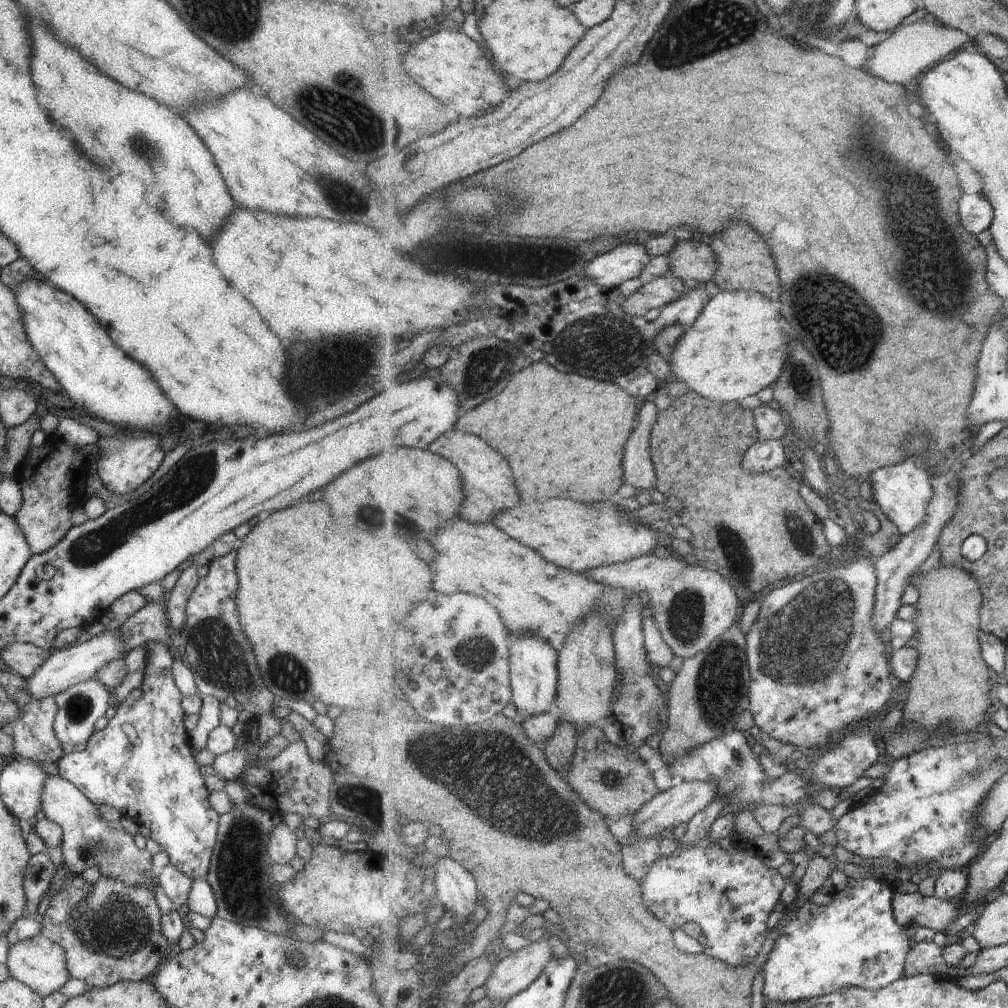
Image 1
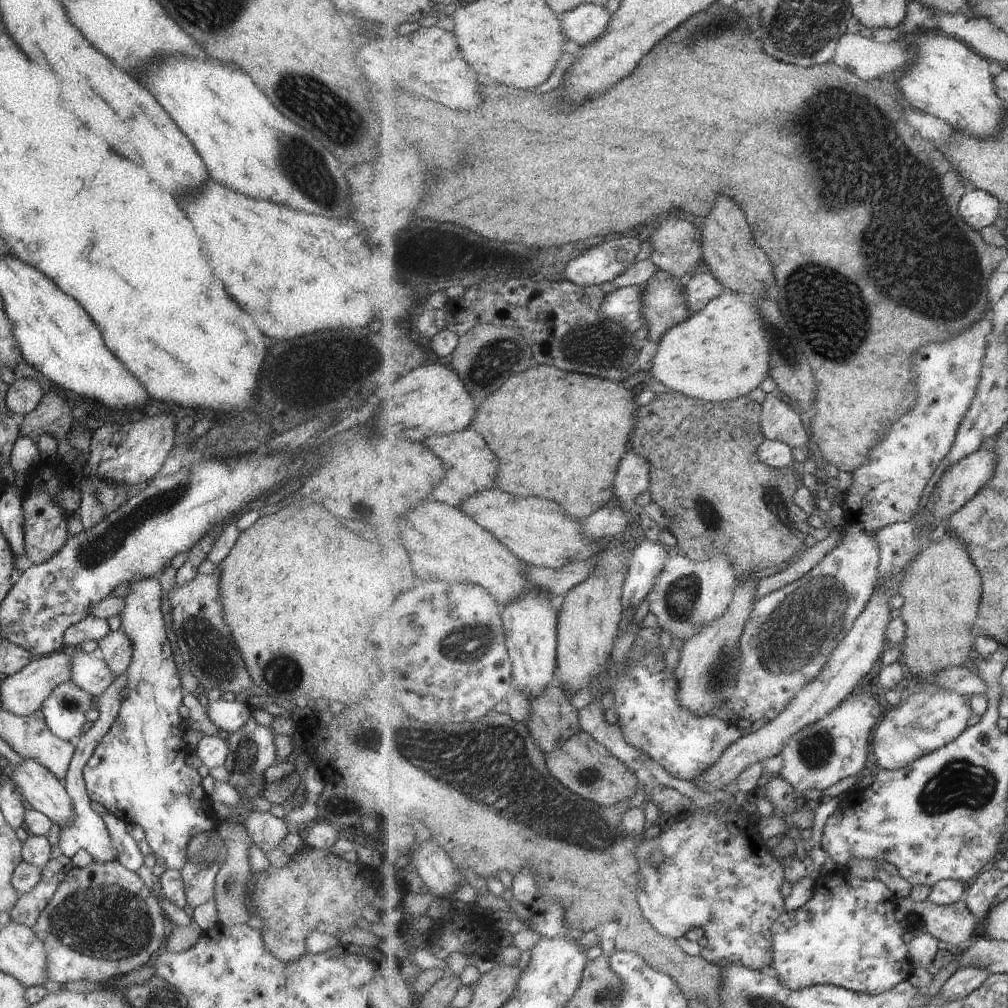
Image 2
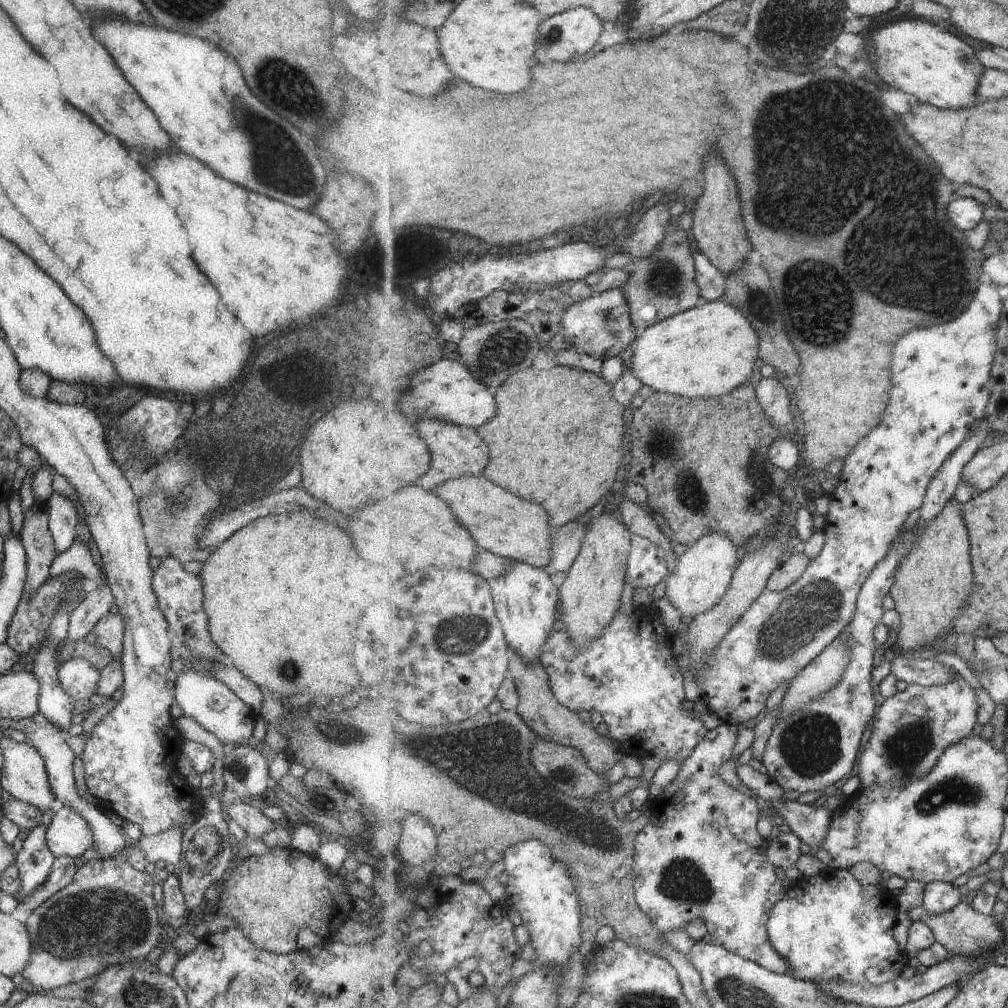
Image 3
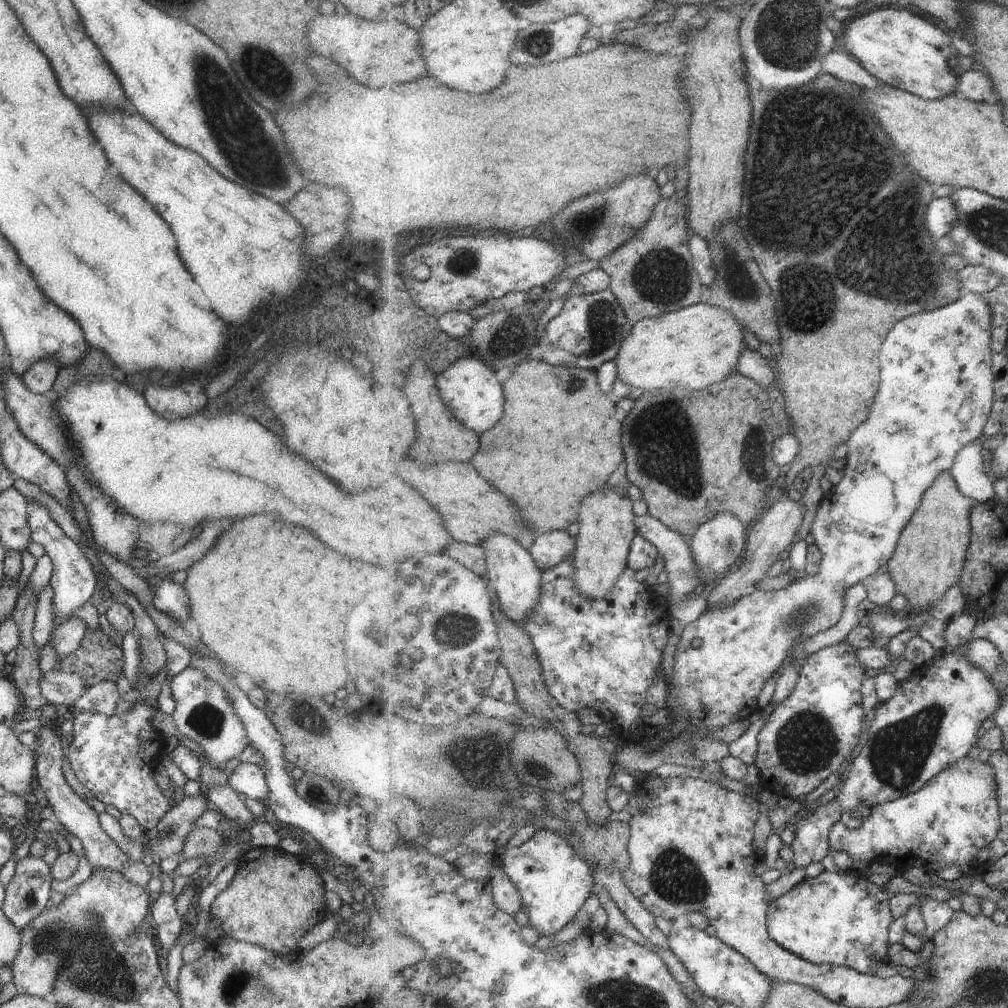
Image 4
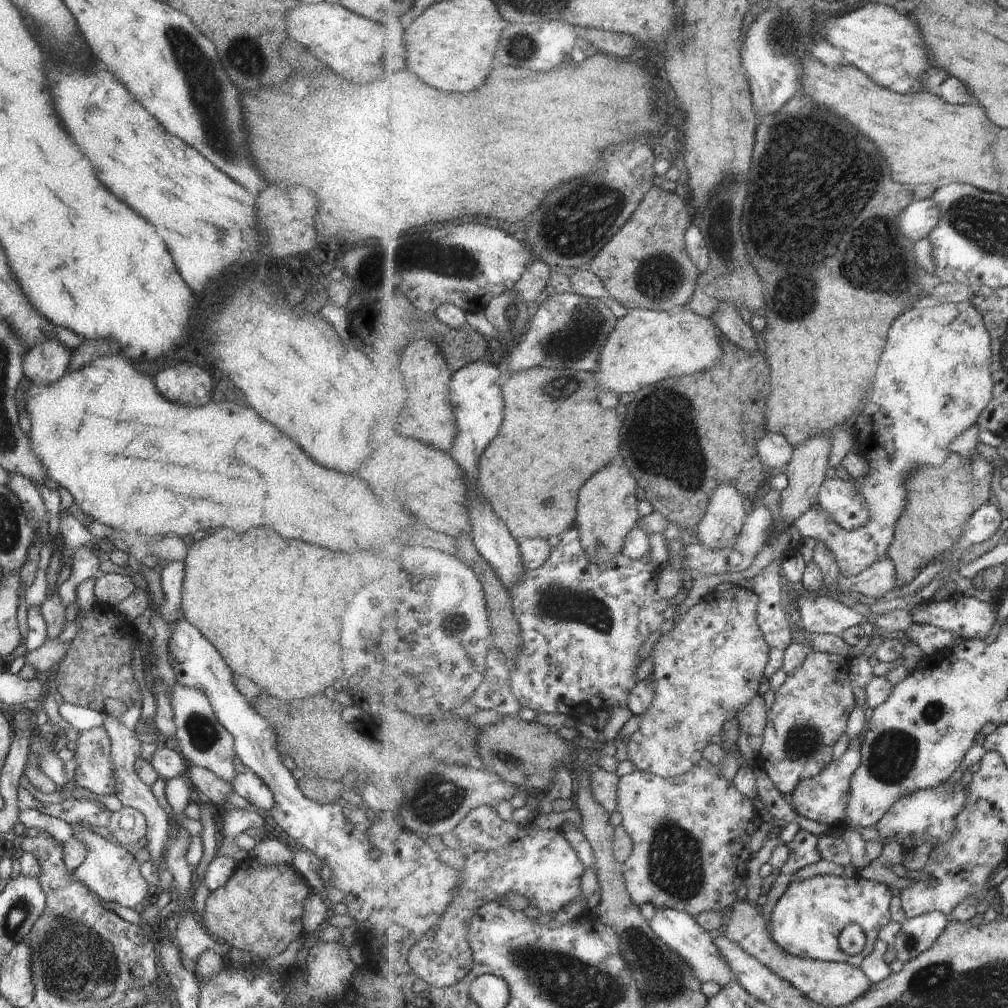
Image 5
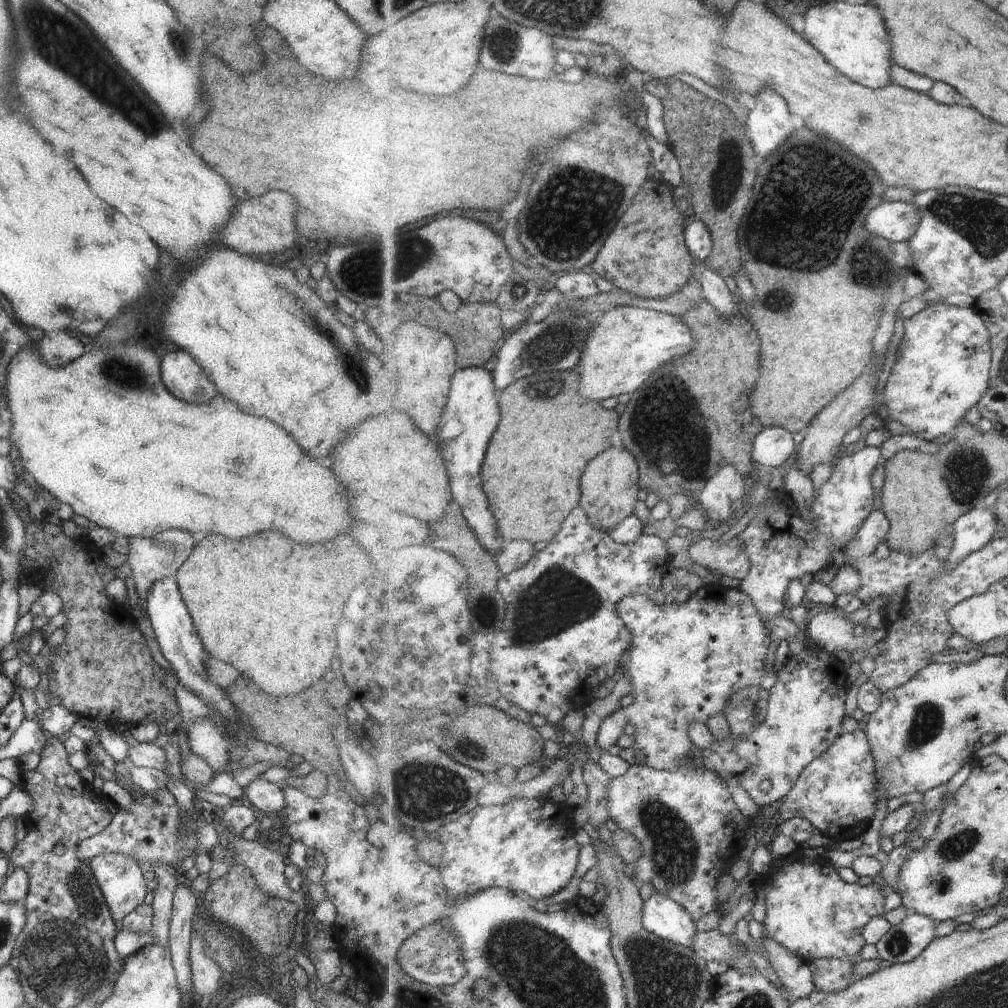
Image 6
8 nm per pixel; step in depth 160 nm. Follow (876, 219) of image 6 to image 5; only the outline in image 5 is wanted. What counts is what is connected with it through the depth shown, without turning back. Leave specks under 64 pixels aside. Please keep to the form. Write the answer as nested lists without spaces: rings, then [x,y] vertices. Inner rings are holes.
[[[924,196],[913,201],[899,216],[901,230],[914,241],[929,238],[939,224],[939,219],[939,205],[935,199],[927,199]]]

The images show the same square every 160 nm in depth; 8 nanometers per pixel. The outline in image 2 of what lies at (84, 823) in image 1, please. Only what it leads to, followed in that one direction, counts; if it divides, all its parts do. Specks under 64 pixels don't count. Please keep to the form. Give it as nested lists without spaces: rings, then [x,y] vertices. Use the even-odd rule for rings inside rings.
[[[23,759],[10,774],[20,795],[34,811],[44,814],[59,828],[73,820],[74,810],[64,781],[31,759]]]

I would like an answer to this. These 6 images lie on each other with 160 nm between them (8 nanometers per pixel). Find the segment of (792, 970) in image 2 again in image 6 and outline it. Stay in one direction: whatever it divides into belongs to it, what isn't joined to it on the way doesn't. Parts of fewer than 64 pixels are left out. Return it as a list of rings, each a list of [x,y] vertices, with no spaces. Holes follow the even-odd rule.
[[[795,851],[787,856],[774,861],[773,870],[767,876],[758,881],[766,884],[771,882],[771,888],[765,892],[765,920],[763,922],[763,935],[772,936],[779,944],[782,944],[800,956],[808,964],[822,958],[848,959],[859,954],[868,942],[863,938],[862,930],[875,917],[883,917],[885,914],[886,889],[877,883],[863,885],[847,883],[841,880],[833,864],[825,859],[815,862],[802,860],[802,852]]]

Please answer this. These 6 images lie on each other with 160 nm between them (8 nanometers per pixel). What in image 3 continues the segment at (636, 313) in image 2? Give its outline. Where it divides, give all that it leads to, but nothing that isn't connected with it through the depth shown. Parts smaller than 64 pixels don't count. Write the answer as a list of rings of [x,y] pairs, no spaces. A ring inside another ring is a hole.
[[[609,289],[574,304],[564,317],[563,327],[570,346],[576,348],[581,356],[616,357],[625,350],[633,349],[639,336],[639,329],[634,325],[630,304],[623,289]]]

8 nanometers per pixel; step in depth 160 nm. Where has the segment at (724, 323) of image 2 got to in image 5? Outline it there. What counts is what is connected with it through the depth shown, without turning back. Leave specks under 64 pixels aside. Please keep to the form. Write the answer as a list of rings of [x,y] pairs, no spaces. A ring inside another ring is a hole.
[[[685,308],[671,311],[654,311],[651,309],[631,309],[628,314],[618,320],[615,330],[611,333],[607,344],[602,348],[600,367],[596,374],[599,387],[603,390],[621,394],[633,394],[643,390],[645,386],[653,386],[662,380],[686,377],[717,366],[725,355],[722,332],[709,318],[701,316]]]

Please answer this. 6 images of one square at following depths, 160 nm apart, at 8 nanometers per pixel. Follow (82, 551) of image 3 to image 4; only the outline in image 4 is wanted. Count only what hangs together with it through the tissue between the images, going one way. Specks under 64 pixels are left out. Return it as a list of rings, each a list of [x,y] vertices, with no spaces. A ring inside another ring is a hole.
[[[49,582],[39,591],[33,616],[33,626],[31,628],[31,639],[38,652],[47,641],[50,640],[54,624],[52,622],[52,587]]]

